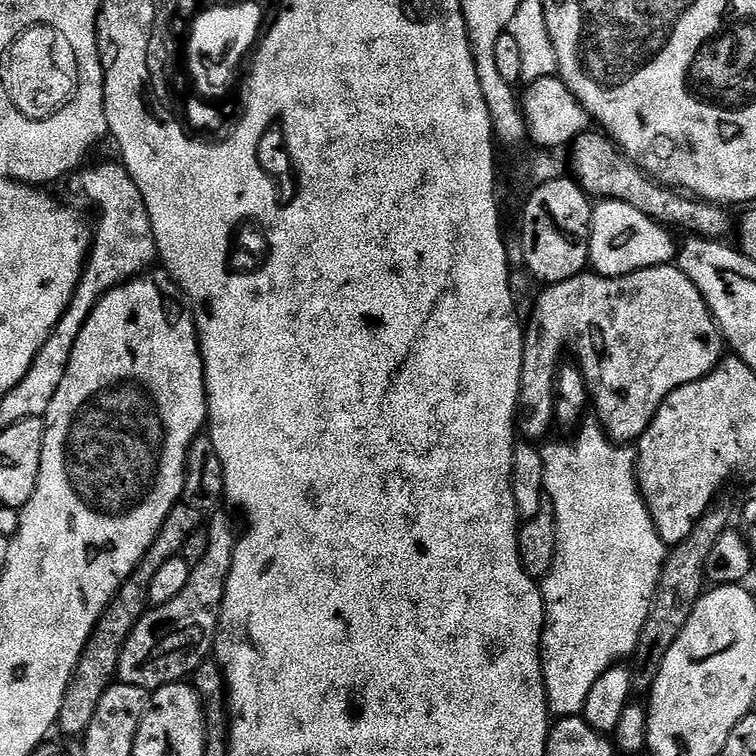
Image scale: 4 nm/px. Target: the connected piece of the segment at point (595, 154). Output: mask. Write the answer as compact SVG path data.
M603 131L584 132L579 138L572 141L570 151L572 151L572 160L570 156L571 175L580 185L580 189L597 201L617 200L629 204L634 206L634 210L640 210L651 220L665 225L669 229L685 228L693 237L713 242L723 241L724 235L731 228L733 231L734 220L724 213L727 211L721 205L712 204L709 200L693 198L683 191L665 186L659 180L652 179L637 164L633 164Z

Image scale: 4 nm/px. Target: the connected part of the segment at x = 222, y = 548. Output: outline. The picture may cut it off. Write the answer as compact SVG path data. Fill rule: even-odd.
M213 515L207 521L208 552L193 567L190 582L186 582L182 594L165 604L149 607L138 626L134 626L118 662L119 683L142 686L151 694L162 686L187 681L213 655L216 633L220 631L226 582L230 578L238 539L231 518L224 515Z

